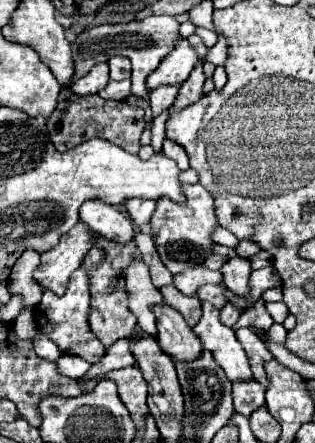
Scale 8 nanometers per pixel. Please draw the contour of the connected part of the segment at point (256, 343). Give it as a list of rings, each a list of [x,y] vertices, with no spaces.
[[[238,328],[238,330],[236,330],[236,338],[238,338],[238,342],[242,344],[242,348],[244,348],[246,354],[248,354],[248,360],[250,360],[254,378],[256,378],[262,386],[268,386],[268,380],[266,380],[266,374],[264,374],[264,362],[270,360],[272,354],[270,354],[268,348],[264,346],[264,342],[260,342],[260,338],[256,336],[256,332],[254,332],[252,328]]]

